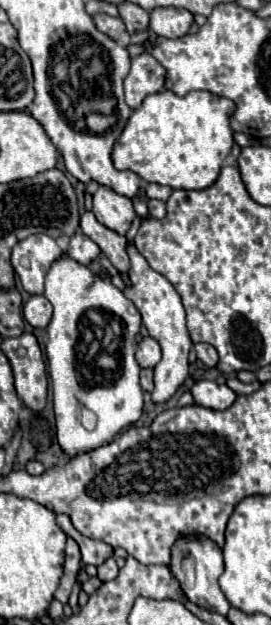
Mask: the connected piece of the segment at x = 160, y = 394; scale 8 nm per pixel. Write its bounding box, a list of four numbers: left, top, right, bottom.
[124,242,192,402]

